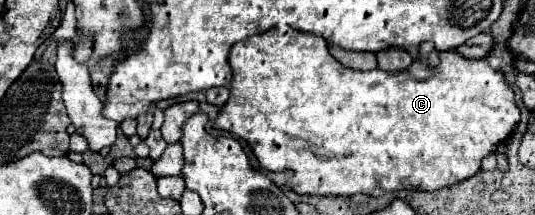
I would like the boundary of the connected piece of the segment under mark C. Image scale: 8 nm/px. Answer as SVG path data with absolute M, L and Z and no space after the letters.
M279 26L279 28L271 28L263 34L257 34L249 40L237 42L237 46L231 48L231 56L229 56L229 64L233 68L233 82L231 82L231 96L227 100L227 104L221 108L219 118L215 120L215 128L233 134L235 138L245 140L253 154L257 156L257 162L263 170L267 172L287 172L287 188L293 190L295 194L309 194L309 196L353 196L353 194L373 194L375 190L403 190L403 188L419 188L419 190L437 190L443 186L451 186L457 182L463 182L467 178L471 178L475 172L481 170L481 160L495 152L497 146L507 140L507 136L513 132L513 128L519 122L519 108L515 104L515 96L511 86L505 84L503 76L499 70L491 68L487 58L481 60L467 60L463 56L459 56L457 52L441 52L439 54L439 66L429 66L427 58L433 52L431 44L421 44L419 46L419 54L417 58L411 62L411 66L403 72L383 72L379 68L371 70L371 72L359 72L359 70L351 70L345 68L343 64L339 64L331 52L327 42L317 36L317 34L309 34L309 32L301 32L301 30L293 30L289 26Z

